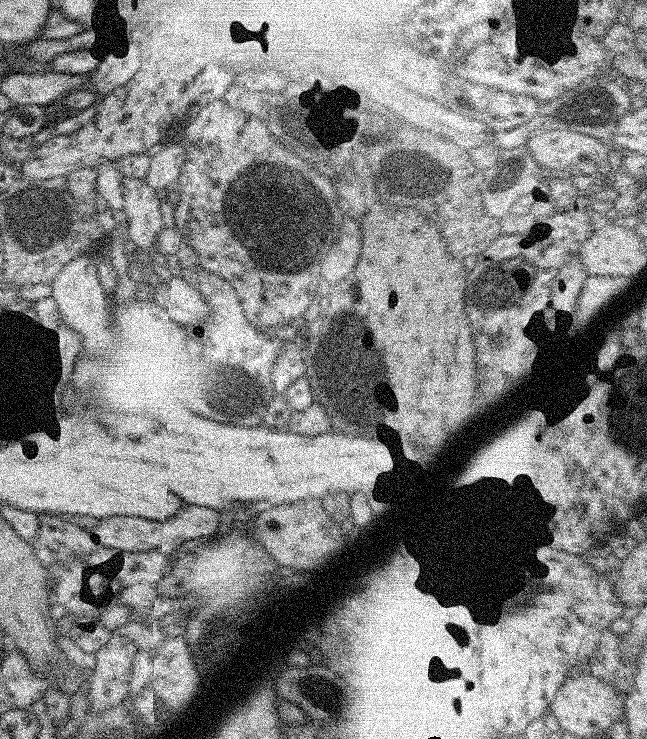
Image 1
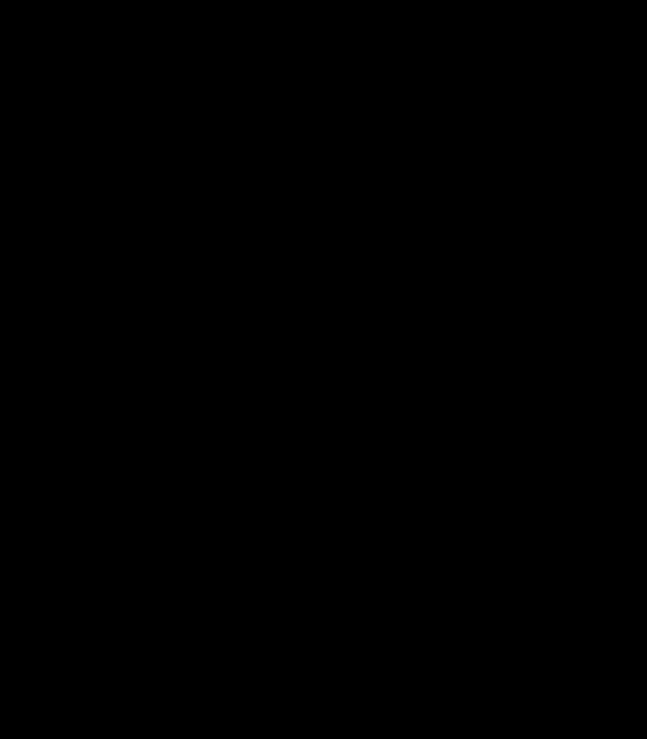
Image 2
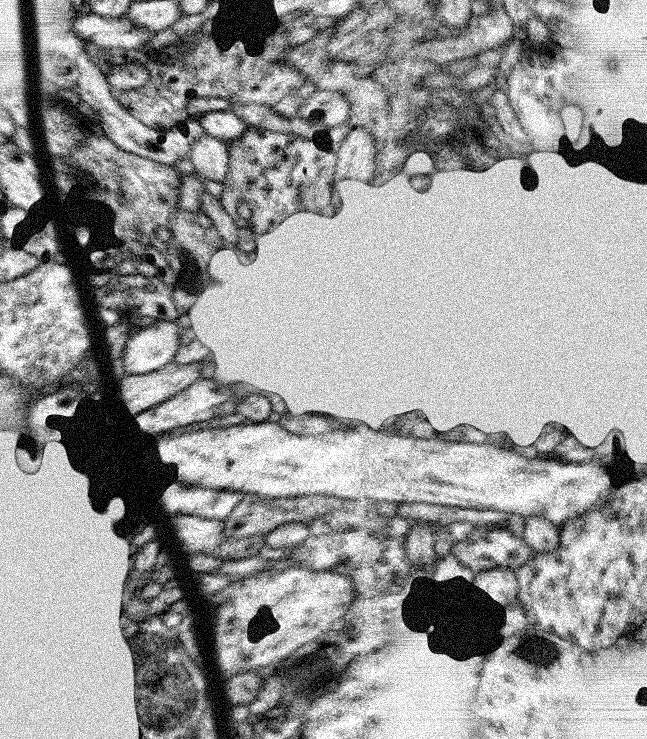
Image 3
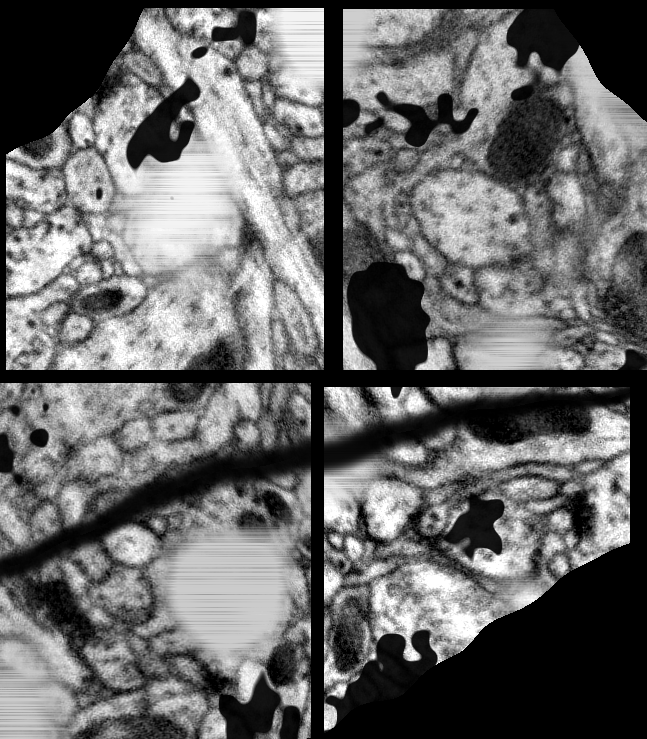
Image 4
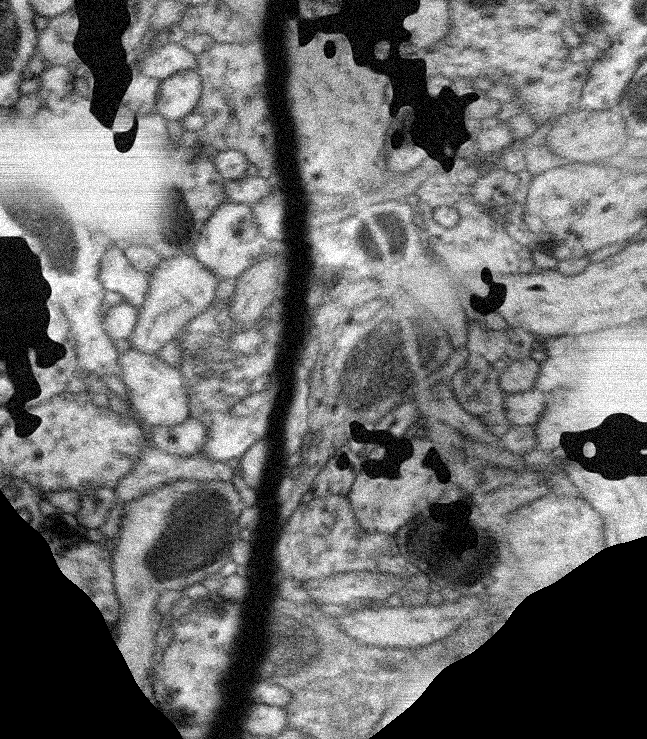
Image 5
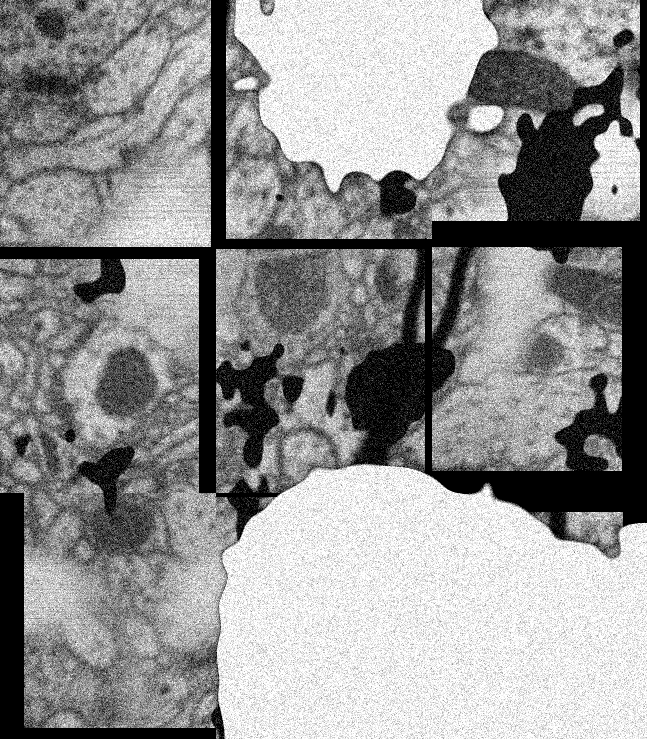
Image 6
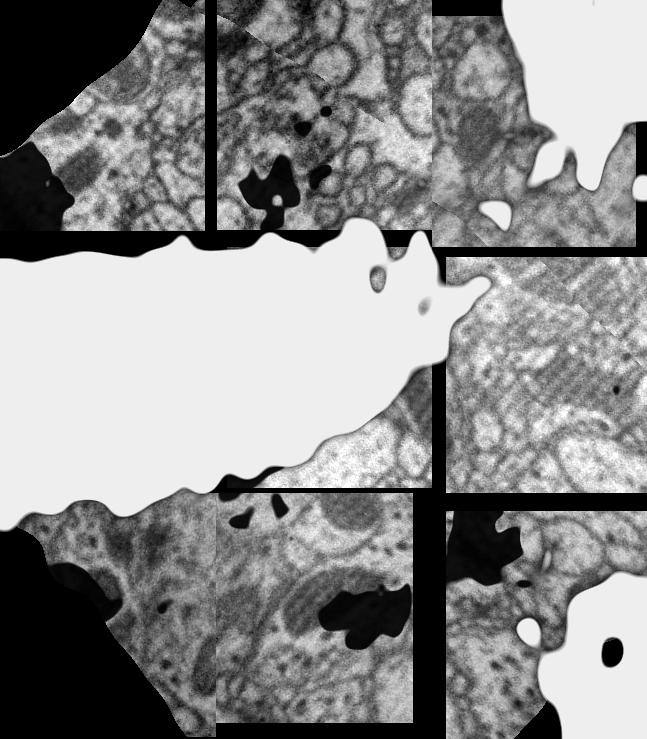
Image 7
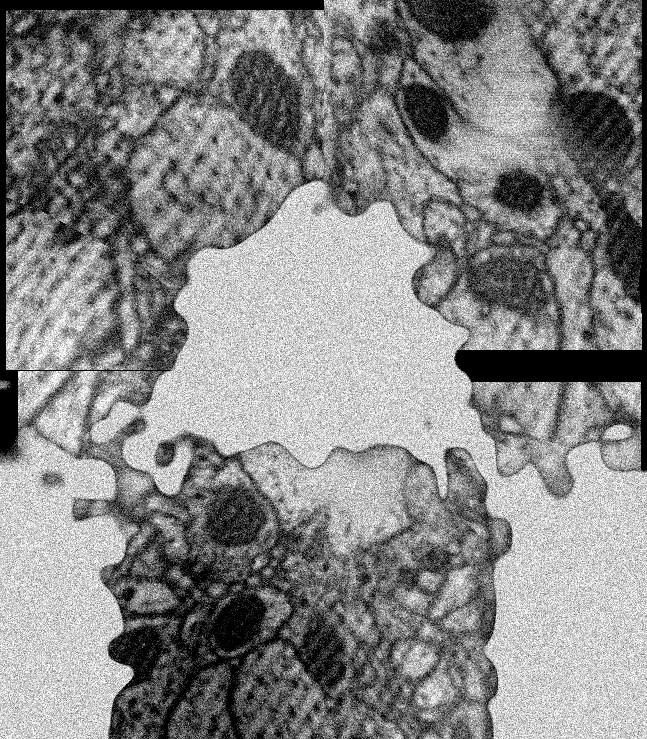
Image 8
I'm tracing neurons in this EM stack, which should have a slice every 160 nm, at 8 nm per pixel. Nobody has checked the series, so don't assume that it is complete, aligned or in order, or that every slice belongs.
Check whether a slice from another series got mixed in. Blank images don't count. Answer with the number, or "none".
8

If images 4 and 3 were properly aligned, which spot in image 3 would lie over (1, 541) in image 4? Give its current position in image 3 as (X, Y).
(361, 54)

